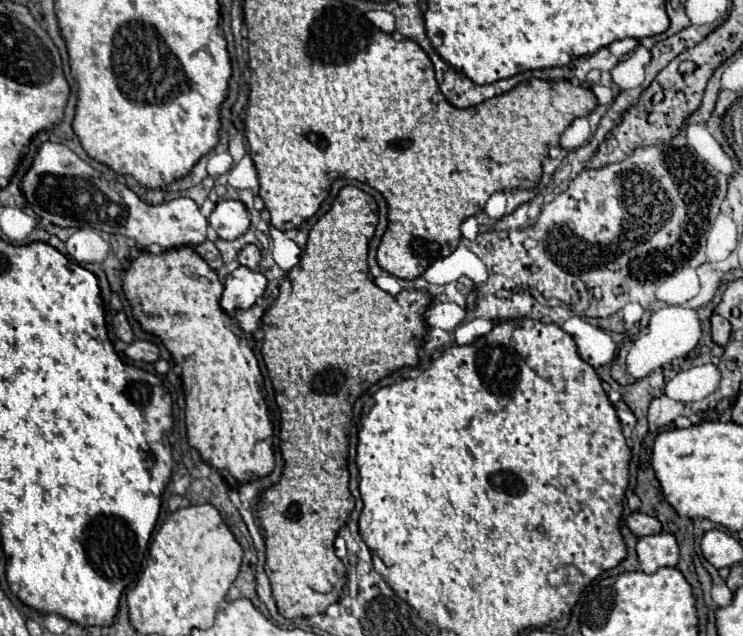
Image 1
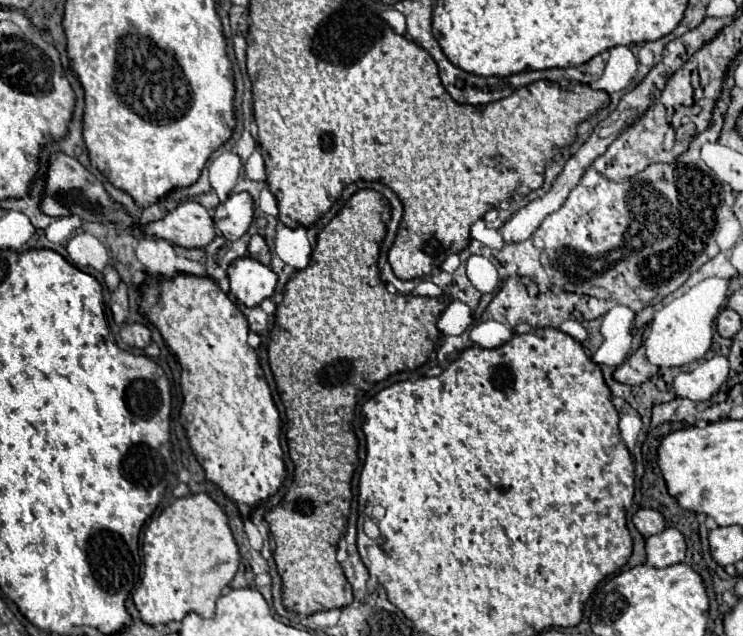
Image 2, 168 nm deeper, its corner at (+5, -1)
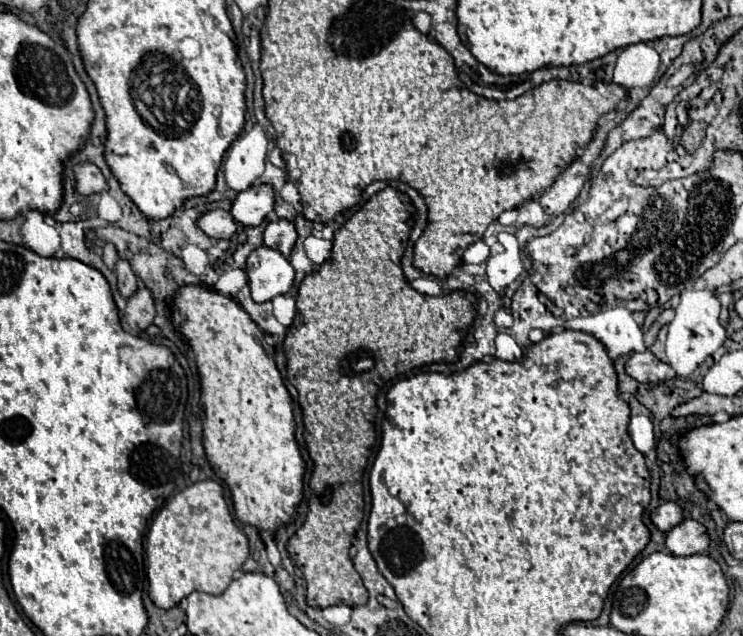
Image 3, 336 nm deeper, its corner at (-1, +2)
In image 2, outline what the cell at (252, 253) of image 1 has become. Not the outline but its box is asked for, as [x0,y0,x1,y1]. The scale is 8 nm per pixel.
[248,236,270,264]

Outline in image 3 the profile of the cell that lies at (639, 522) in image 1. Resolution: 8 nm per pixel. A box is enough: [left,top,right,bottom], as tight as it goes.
[650,501,682,533]

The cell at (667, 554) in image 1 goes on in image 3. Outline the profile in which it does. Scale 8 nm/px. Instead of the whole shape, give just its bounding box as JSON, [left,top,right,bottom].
[666,519,710,555]

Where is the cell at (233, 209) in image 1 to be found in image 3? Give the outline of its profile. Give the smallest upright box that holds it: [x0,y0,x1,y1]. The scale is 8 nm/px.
[232,183,274,227]

